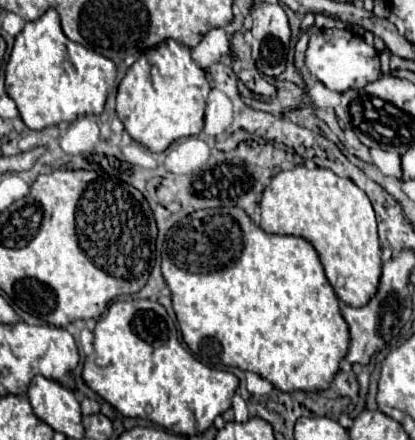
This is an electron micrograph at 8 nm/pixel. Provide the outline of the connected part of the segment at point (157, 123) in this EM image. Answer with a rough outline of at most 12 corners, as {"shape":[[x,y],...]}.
{"shape":[[168,39],[118,85],[132,139],[162,153],[202,131],[208,93],[190,49]]}

